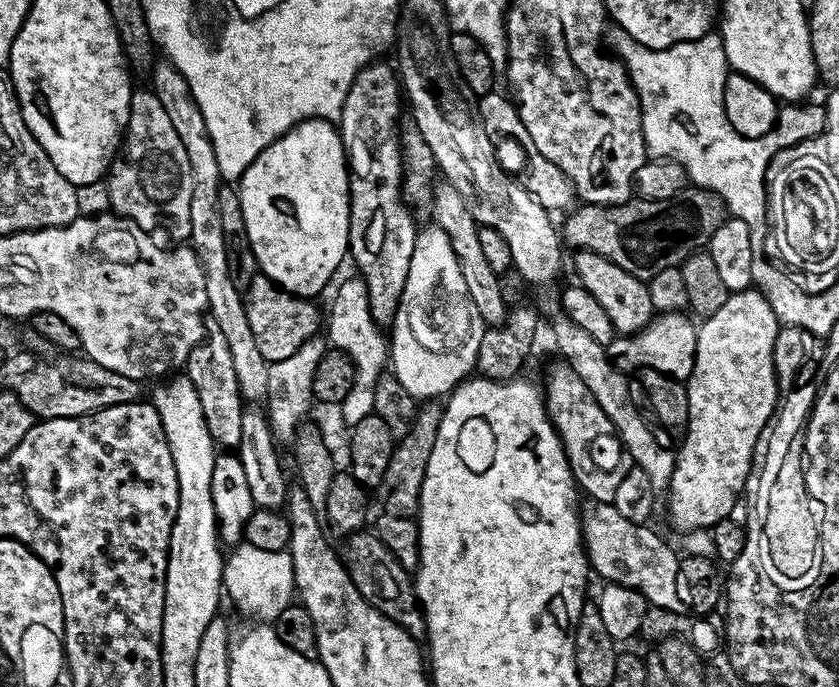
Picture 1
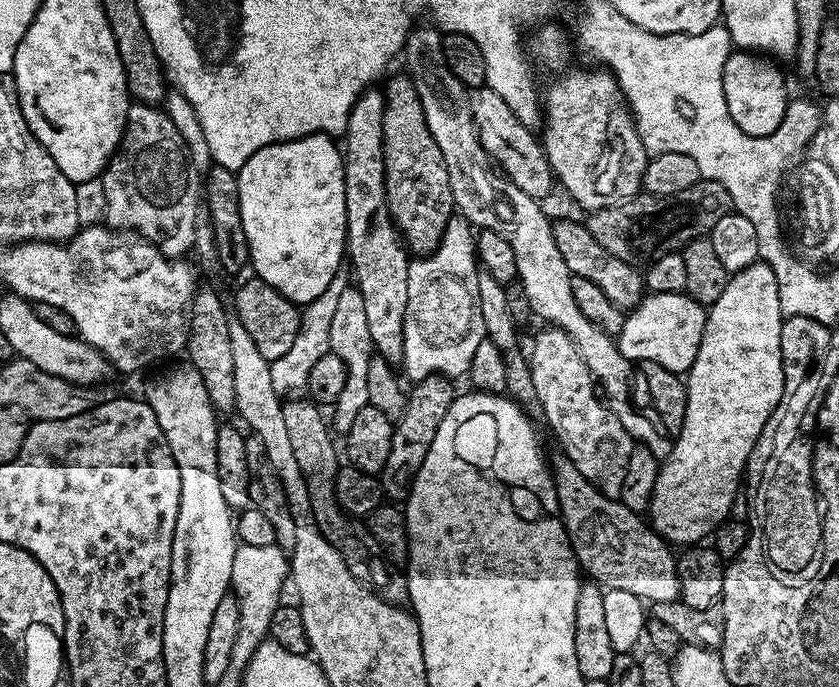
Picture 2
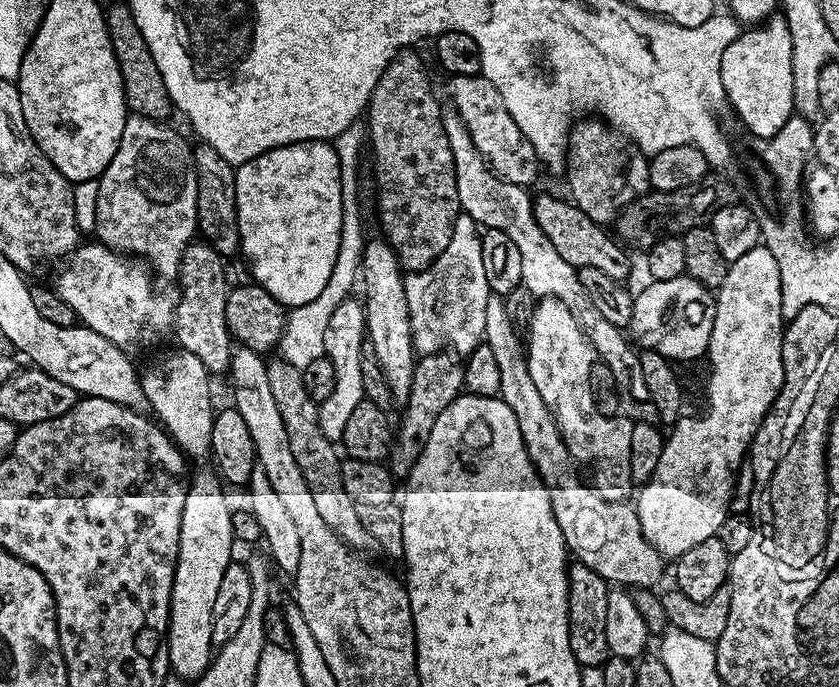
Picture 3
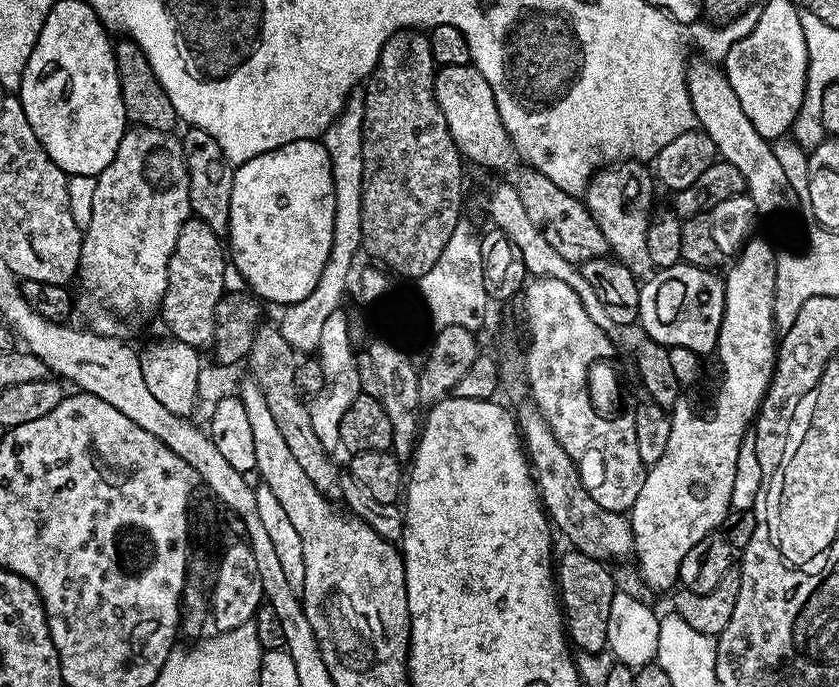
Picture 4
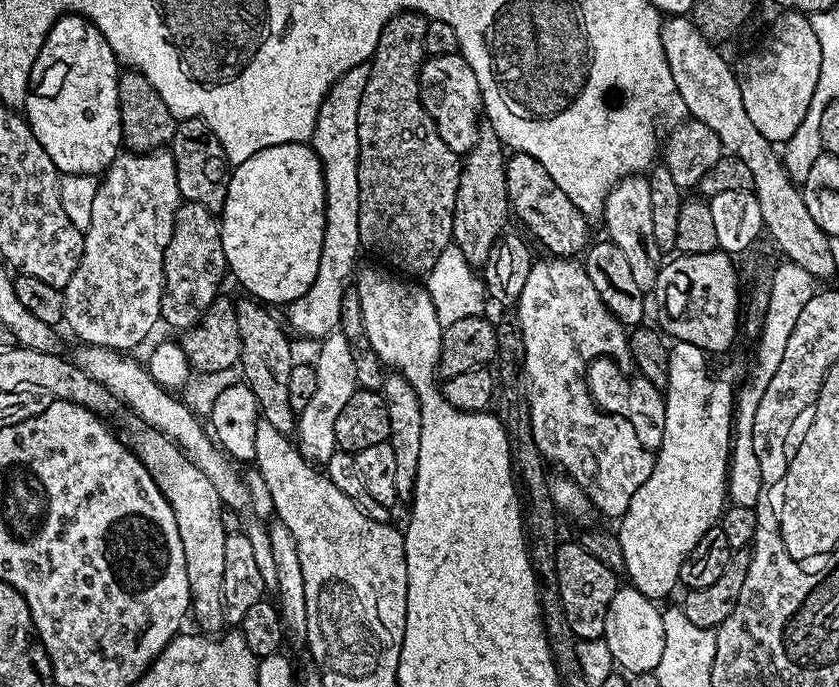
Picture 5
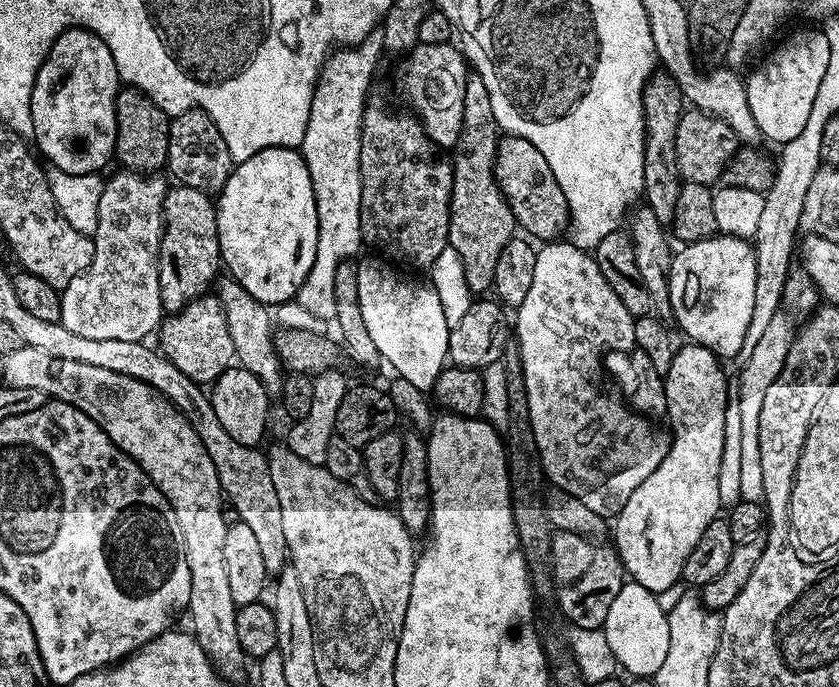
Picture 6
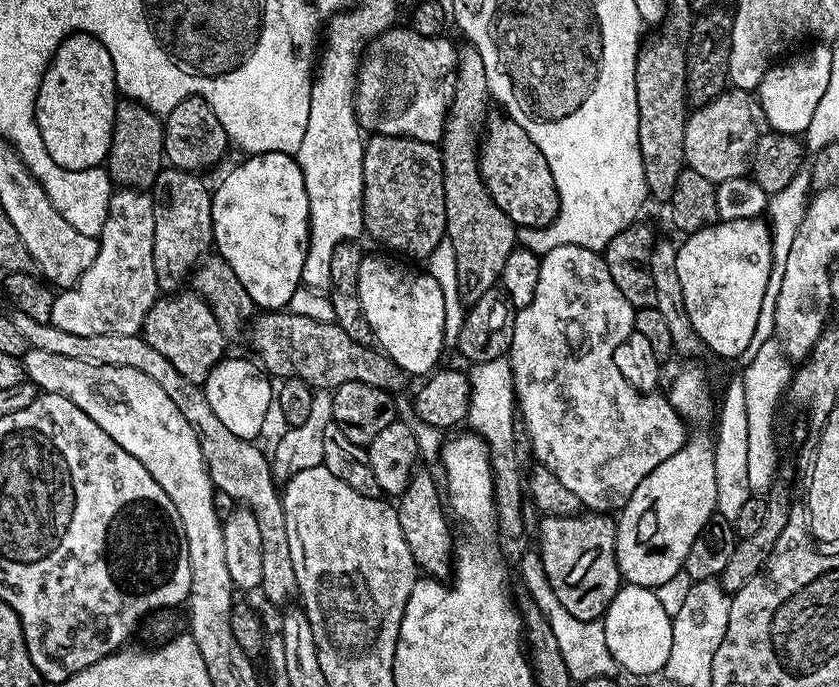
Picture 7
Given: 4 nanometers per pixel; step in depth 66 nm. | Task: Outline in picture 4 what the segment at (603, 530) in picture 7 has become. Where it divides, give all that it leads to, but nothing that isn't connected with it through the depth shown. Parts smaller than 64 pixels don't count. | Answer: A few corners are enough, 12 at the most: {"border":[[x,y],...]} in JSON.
{"border":[[575,550],[554,568],[566,636],[608,646],[609,569]]}

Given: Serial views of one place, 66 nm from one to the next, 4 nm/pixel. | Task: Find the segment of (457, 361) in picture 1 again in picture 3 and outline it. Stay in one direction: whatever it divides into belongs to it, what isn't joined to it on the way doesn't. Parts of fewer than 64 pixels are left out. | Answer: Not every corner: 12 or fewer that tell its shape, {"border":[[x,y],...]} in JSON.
{"border":[[476,222],[404,280],[419,355],[467,356],[491,292]]}

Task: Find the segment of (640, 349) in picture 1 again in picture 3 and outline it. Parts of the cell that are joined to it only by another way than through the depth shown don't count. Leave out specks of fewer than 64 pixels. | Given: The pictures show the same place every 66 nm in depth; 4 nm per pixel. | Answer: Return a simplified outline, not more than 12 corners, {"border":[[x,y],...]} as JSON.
{"border":[[685,274],[662,282],[664,308],[633,307],[645,351],[675,363],[707,353],[715,295]]}

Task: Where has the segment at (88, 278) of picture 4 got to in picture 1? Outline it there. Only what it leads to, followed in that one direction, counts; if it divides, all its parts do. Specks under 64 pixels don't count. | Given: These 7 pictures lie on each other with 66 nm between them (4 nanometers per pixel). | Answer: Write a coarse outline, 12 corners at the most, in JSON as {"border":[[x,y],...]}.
{"border":[[137,87],[106,173],[111,211],[190,234],[190,158]]}

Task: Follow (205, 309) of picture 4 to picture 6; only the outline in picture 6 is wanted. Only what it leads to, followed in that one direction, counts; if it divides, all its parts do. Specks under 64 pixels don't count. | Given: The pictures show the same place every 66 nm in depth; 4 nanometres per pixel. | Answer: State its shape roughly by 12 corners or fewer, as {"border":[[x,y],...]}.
{"border":[[164,196],[161,309],[182,310],[221,272],[213,197]]}

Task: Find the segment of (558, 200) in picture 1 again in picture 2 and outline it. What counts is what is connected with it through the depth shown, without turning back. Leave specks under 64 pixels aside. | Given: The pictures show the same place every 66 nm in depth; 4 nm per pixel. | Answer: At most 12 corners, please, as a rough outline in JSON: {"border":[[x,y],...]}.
{"border":[[492,88],[471,89],[478,138],[522,194],[543,201],[554,173],[537,133]]}

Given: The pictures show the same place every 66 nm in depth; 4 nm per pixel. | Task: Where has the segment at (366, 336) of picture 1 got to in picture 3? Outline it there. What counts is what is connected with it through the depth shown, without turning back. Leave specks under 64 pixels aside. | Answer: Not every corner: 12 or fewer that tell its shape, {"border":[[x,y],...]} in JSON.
{"border":[[344,300],[326,325],[334,391],[318,405],[322,434],[344,439],[363,402],[364,305]]}

